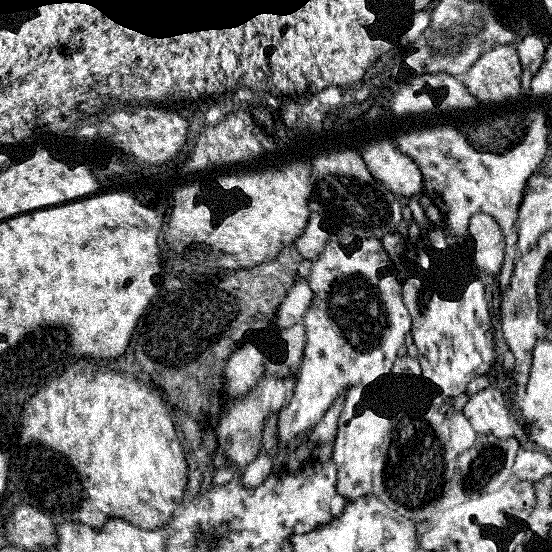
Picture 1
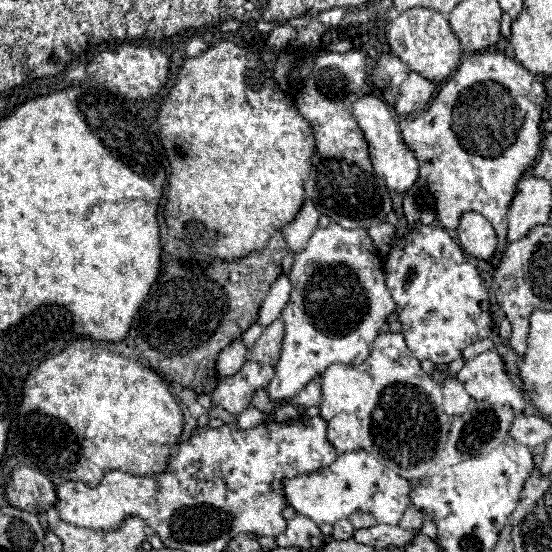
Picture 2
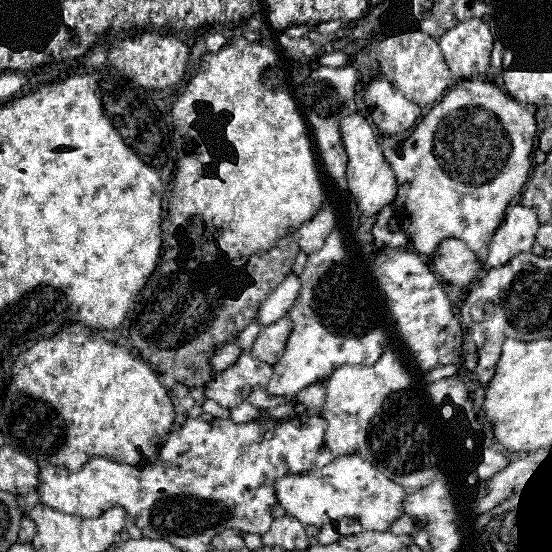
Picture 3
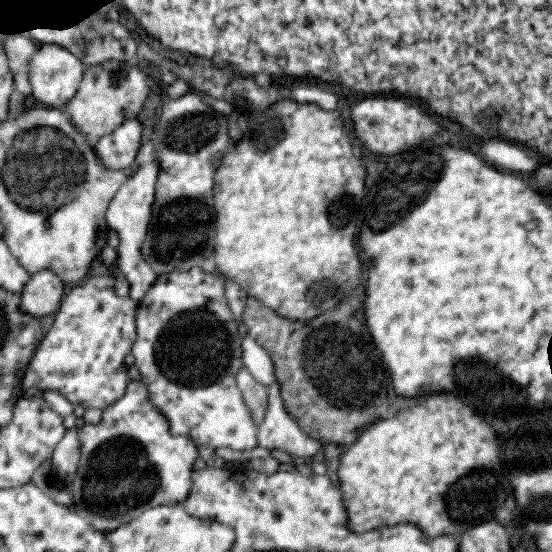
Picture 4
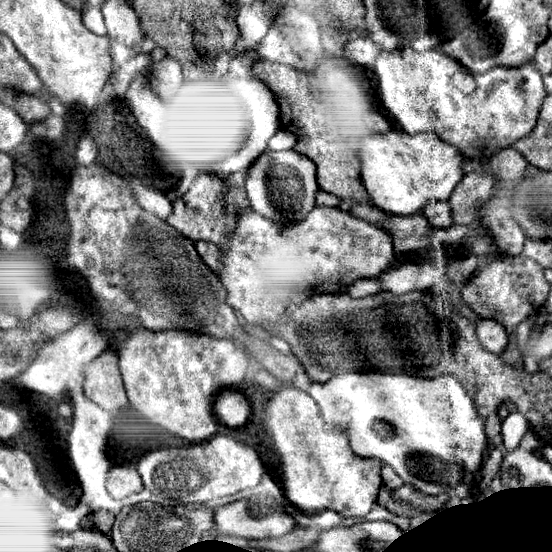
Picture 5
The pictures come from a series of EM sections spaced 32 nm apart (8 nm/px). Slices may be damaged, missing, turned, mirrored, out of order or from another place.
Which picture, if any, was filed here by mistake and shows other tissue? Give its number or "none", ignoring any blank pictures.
5

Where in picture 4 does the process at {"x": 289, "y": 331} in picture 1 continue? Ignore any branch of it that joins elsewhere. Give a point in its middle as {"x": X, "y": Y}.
{"x": 256, "y": 397}

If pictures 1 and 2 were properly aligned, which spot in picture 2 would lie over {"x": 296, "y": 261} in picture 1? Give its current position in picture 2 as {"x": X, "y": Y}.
{"x": 282, "y": 250}

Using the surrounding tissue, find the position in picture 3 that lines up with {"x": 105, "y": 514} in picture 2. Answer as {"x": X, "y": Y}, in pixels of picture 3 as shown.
{"x": 85, "y": 499}

